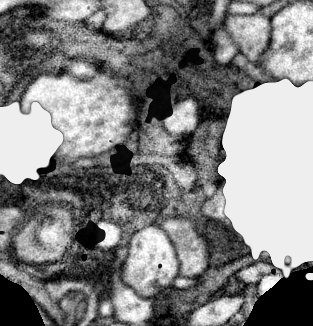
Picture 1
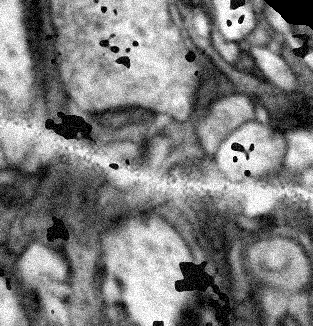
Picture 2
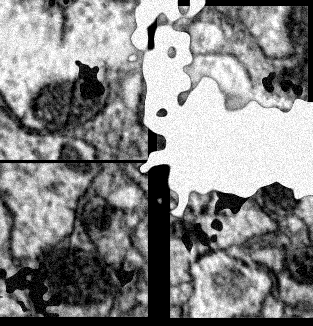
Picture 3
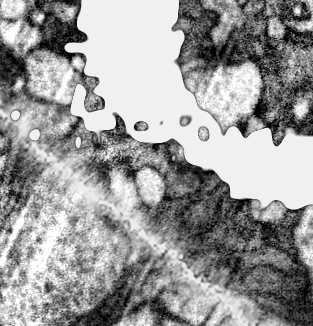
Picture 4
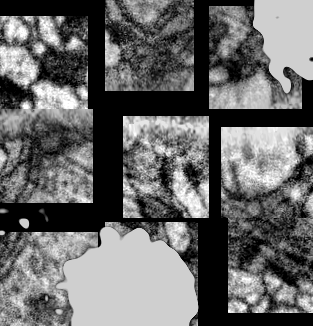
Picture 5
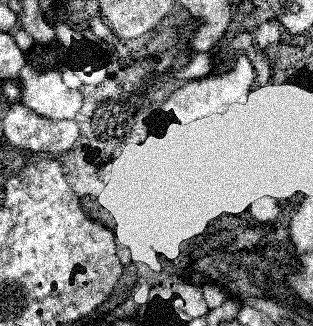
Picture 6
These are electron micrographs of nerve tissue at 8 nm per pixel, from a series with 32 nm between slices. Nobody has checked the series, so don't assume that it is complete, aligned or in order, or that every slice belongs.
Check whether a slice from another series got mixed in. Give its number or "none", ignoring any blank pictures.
3

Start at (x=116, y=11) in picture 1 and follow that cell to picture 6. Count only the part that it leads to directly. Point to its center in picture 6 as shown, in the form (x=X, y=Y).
(x=261, y=205)

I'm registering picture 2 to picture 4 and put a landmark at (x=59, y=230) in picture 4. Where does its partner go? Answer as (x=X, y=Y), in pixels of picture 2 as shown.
(x=138, y=66)

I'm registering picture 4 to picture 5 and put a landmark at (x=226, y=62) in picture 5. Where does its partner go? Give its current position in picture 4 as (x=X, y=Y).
(x=217, y=50)

